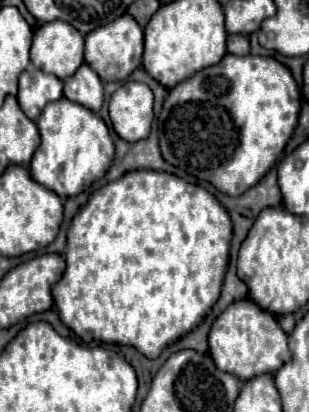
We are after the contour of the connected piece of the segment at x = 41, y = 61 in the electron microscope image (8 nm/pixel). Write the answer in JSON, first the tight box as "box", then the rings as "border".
{"box":[31,20,83,80],"border":[[[63,20],[43,24],[33,38],[31,64],[41,72],[55,74],[59,80],[73,76],[73,72],[83,64],[83,34],[77,32],[71,24],[65,24]]]}

